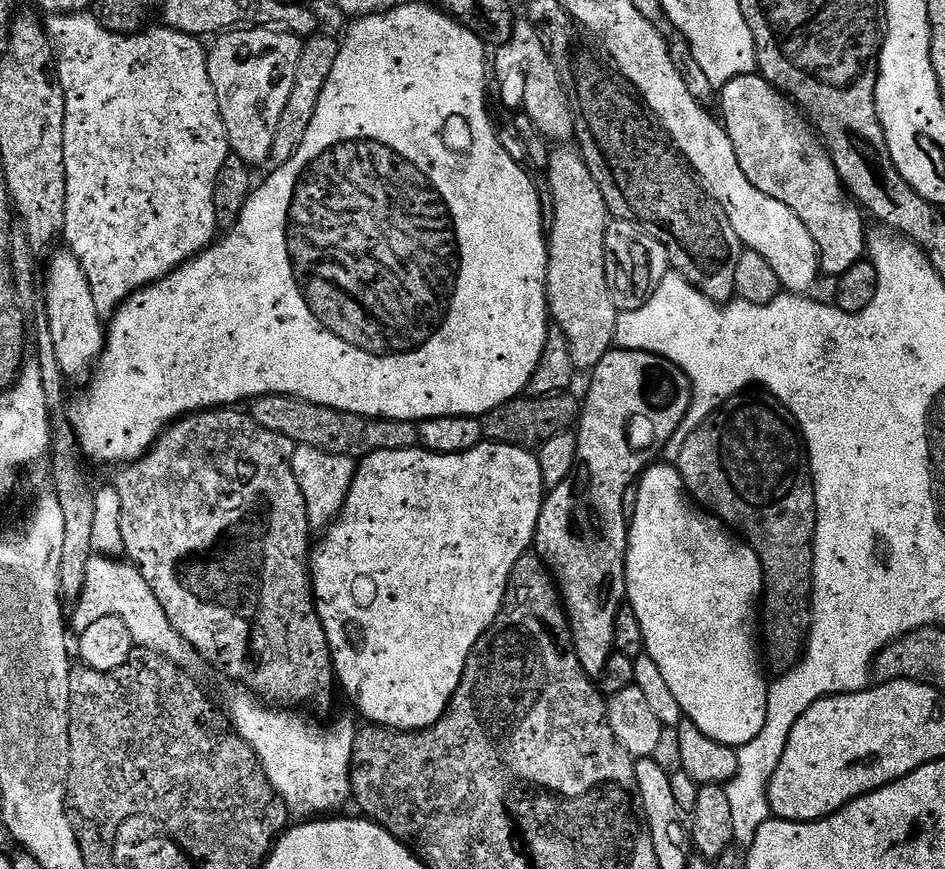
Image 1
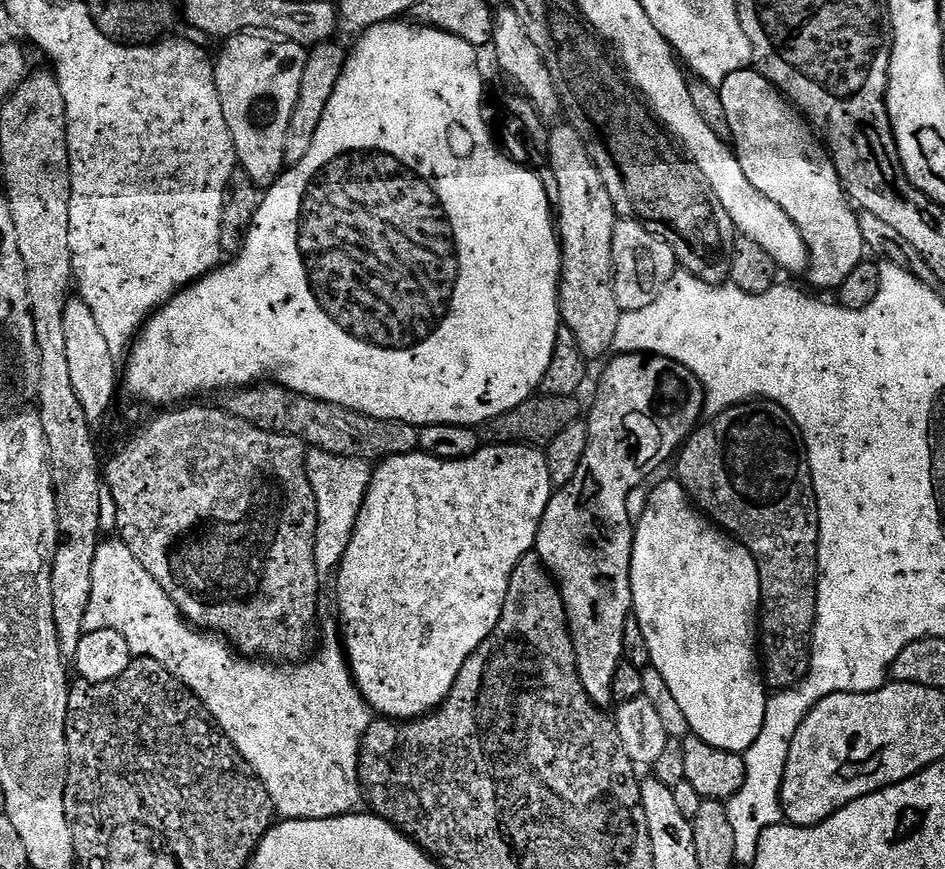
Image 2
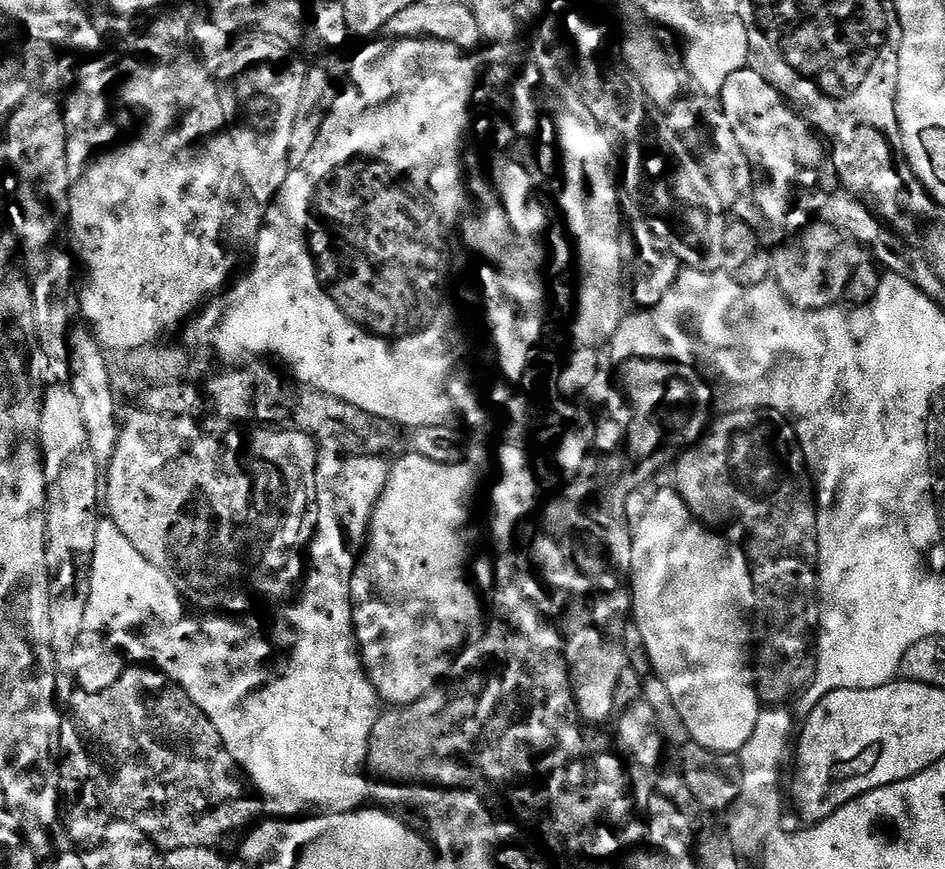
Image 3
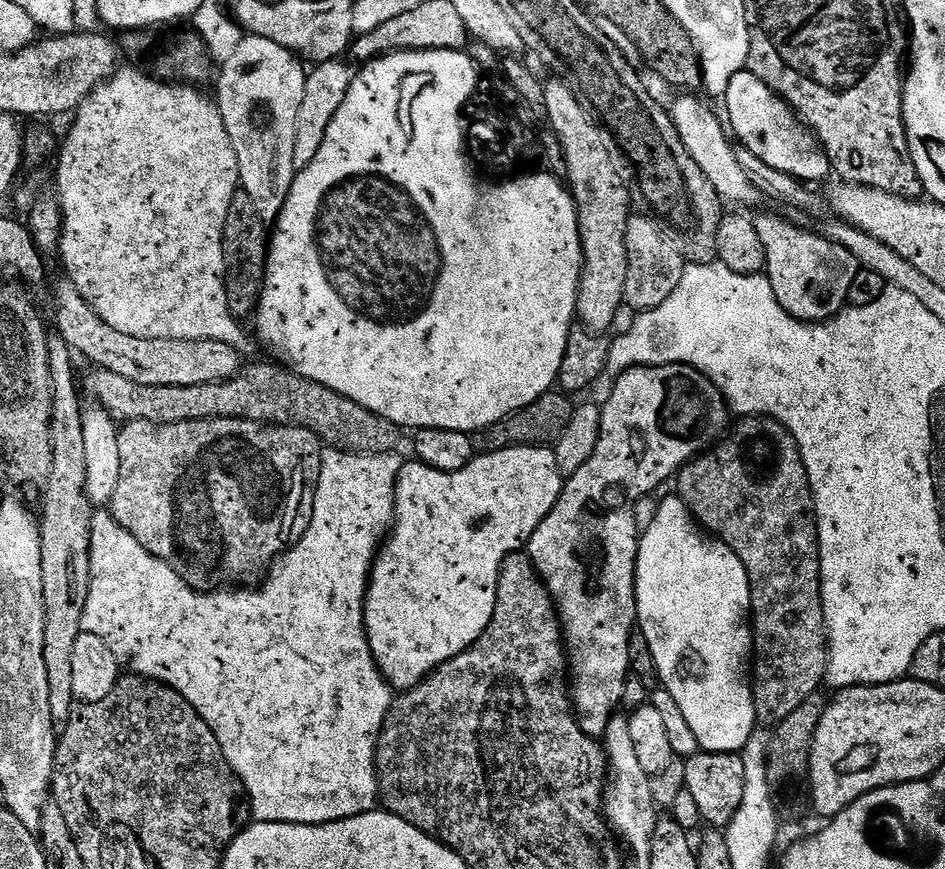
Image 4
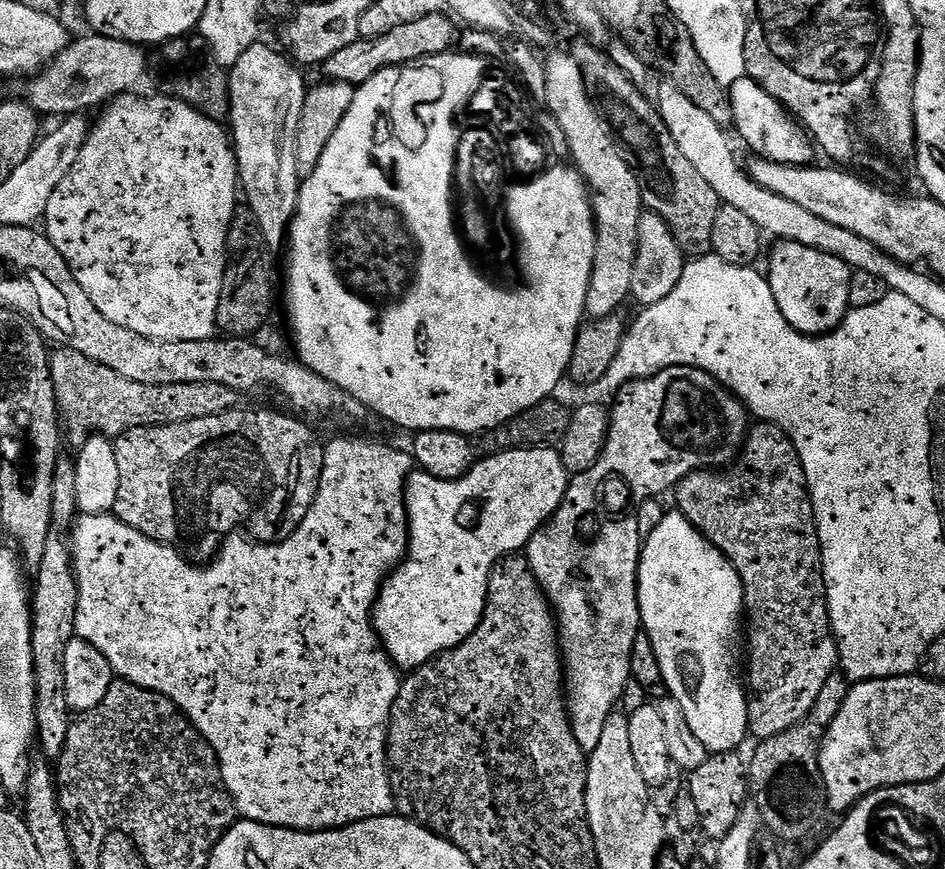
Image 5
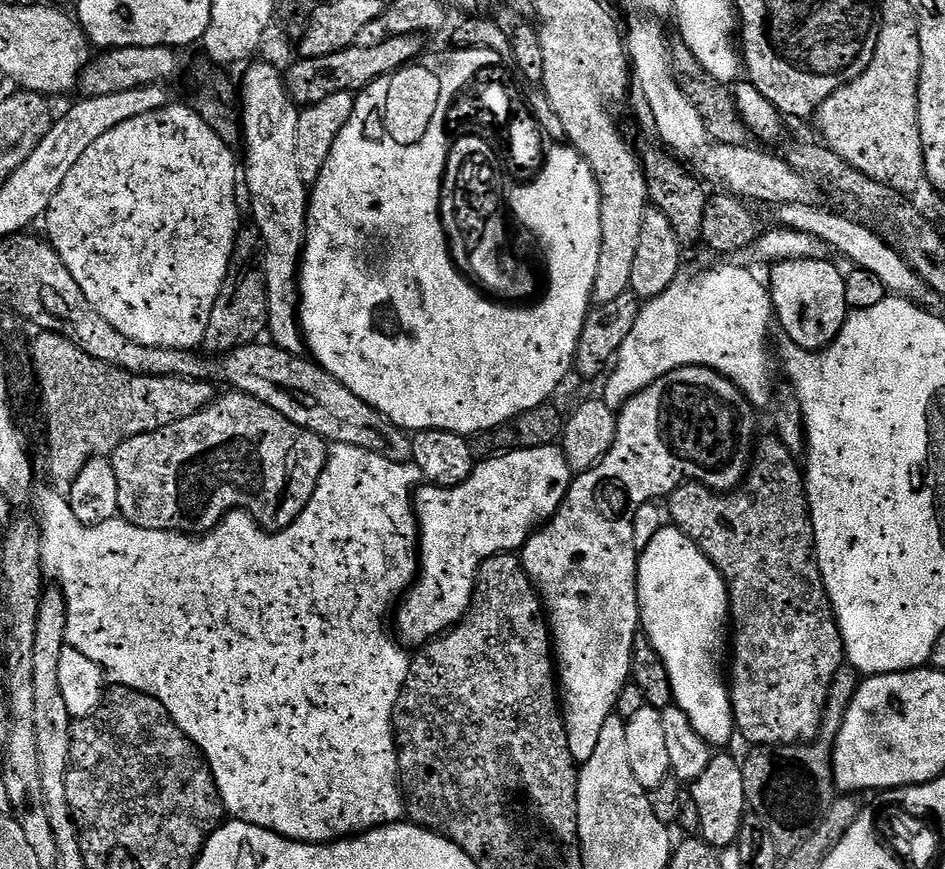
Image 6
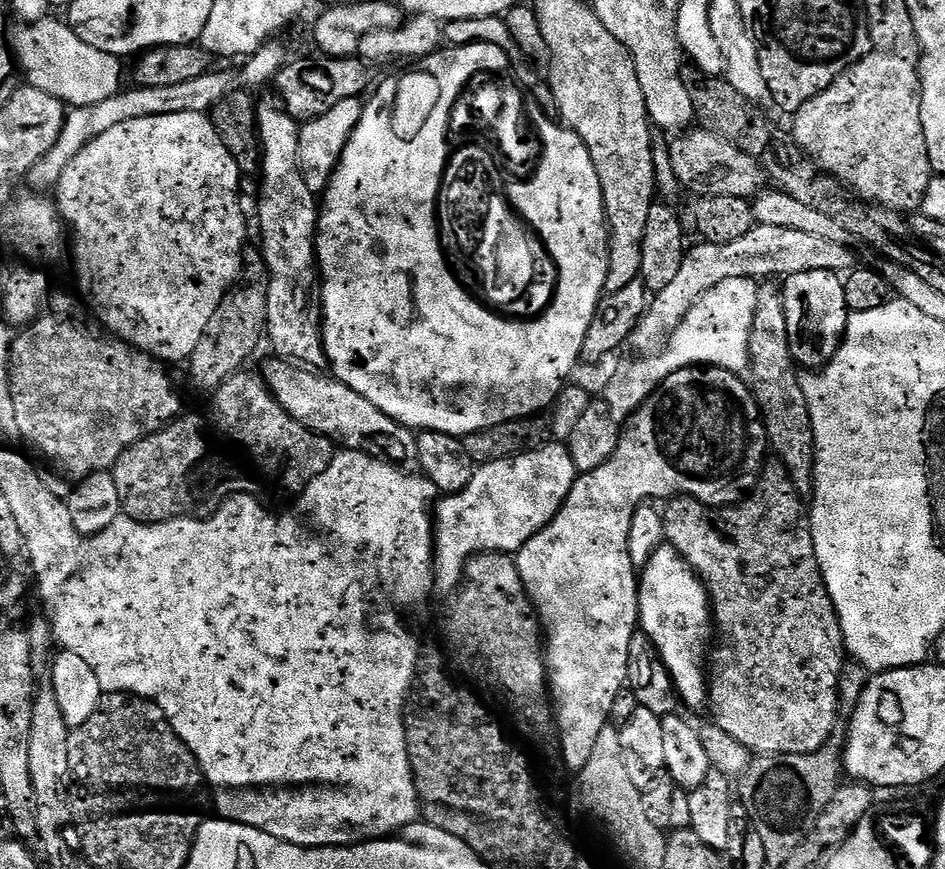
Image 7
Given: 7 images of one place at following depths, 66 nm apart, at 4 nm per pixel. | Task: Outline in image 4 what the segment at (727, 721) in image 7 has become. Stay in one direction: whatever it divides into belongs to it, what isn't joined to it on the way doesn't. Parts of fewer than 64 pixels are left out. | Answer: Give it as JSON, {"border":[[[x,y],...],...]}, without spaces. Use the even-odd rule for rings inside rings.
{"border":[[[746,416],[737,419],[731,425],[730,431],[711,450],[699,455],[690,464],[684,465],[675,477],[675,491],[692,515],[696,517],[701,528],[707,530],[716,539],[721,540],[738,558],[742,558],[742,566],[746,566],[746,574],[750,578],[750,594],[752,595],[752,638],[754,641],[754,675],[752,676],[752,693],[754,694],[754,706],[756,707],[756,719],[769,726],[784,720],[802,702],[806,702],[811,696],[821,691],[828,675],[828,629],[824,627],[824,607],[822,606],[822,594],[820,593],[820,539],[816,529],[816,514],[812,502],[812,487],[806,474],[806,466],[802,462],[800,447],[796,440],[782,426],[779,420],[771,420],[768,416]]]}

